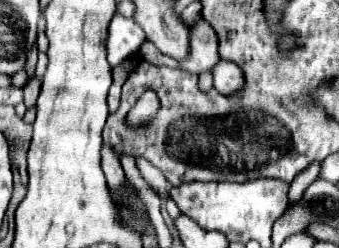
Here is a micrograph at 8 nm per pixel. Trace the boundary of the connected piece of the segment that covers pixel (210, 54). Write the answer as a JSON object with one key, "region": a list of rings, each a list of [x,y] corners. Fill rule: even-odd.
{"region":[[[198,19],[190,29],[190,49],[184,59],[180,59],[180,69],[188,73],[204,73],[212,69],[220,61],[218,43],[214,37],[214,29],[204,19]]]}

